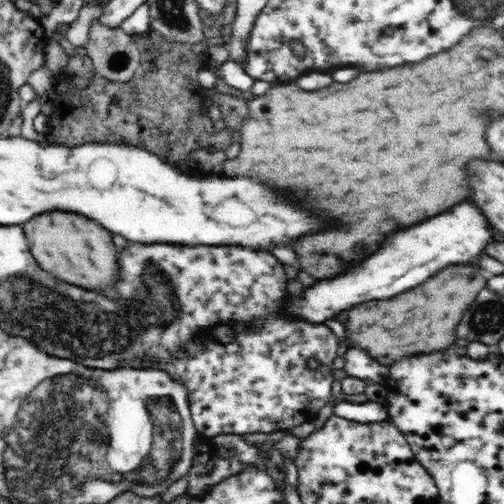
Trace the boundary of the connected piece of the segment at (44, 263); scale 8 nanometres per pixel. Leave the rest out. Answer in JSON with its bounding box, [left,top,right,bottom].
[21,211,119,300]

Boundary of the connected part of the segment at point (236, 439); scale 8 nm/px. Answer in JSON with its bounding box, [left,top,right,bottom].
[186,433,272,496]

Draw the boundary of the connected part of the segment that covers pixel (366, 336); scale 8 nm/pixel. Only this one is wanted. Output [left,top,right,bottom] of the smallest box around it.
[346,265,486,366]

